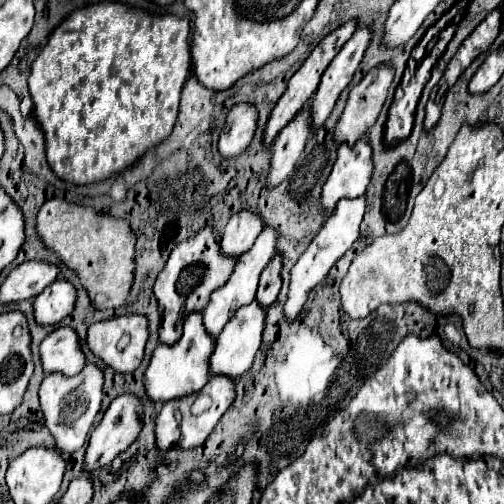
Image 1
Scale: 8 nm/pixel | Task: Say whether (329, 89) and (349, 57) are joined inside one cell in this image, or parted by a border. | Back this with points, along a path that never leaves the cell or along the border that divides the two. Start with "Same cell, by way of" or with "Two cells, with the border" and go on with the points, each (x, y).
Same cell, by way of (338, 72)

